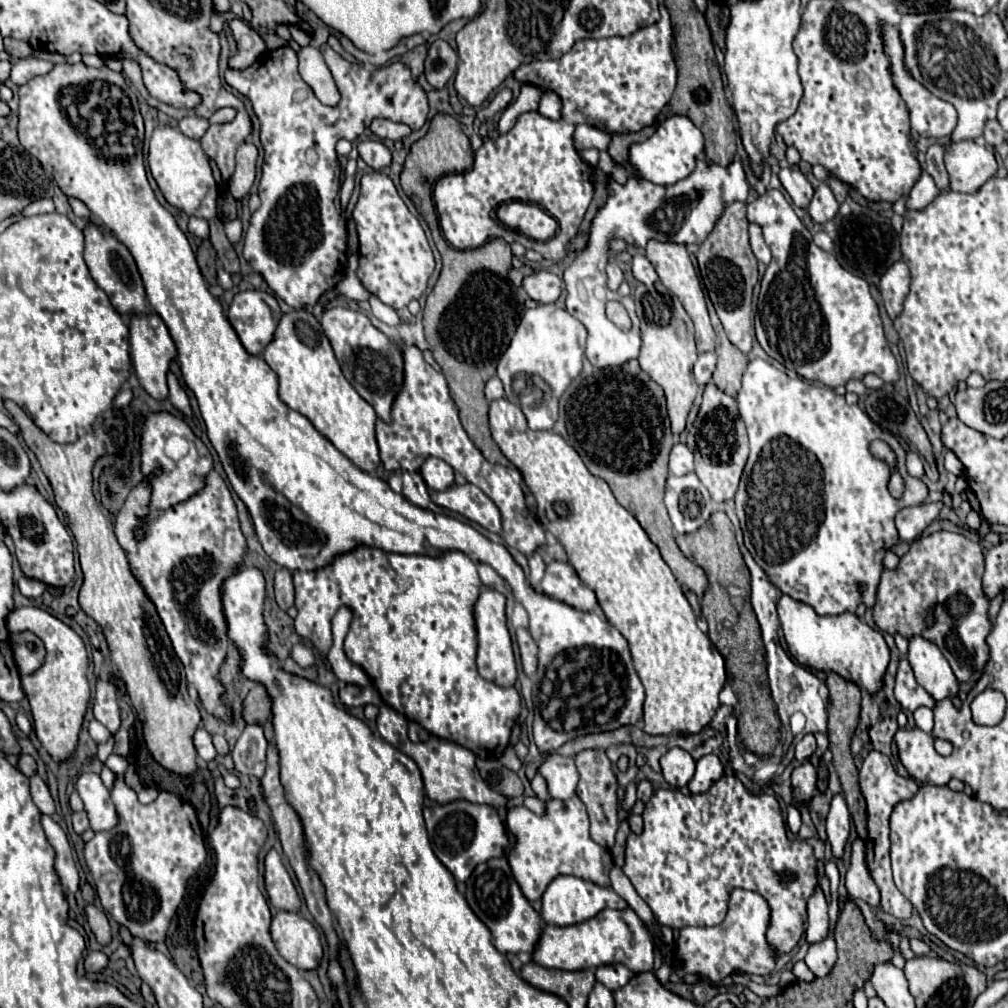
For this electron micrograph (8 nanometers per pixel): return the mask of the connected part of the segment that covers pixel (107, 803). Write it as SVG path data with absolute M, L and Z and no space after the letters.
M93 772L81 774L75 788L85 804L85 812L89 816L91 830L93 832L111 830L117 824L117 812L111 802L109 790L103 786L99 774L93 774Z

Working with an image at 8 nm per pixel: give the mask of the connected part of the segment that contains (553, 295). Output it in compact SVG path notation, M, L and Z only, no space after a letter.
M541 270L541 272L535 272L527 278L523 278L521 288L535 302L543 302L543 304L545 302L557 302L559 294L561 294L561 278L555 276L553 272Z

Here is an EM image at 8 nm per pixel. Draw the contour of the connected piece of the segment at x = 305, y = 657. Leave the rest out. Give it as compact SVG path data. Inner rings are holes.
M299 642L299 644L293 646L291 656L293 660L295 660L299 666L303 666L303 668L307 668L307 666L311 666L315 662L313 650L304 642Z

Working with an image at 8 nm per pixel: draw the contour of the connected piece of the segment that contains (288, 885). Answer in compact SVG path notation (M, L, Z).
M273 848L265 856L265 888L269 894L269 902L277 910L289 910L289 912L299 910L301 900L297 896L297 890L281 862L281 856Z

